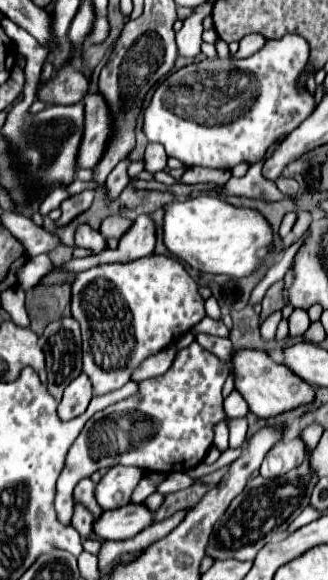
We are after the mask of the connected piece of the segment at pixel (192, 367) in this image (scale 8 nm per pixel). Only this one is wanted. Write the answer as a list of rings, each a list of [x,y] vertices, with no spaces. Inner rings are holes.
[[[196,341],[178,351],[172,367],[156,377],[156,379],[146,379],[140,383],[140,393],[123,399],[116,405],[106,407],[104,411],[94,413],[84,429],[80,431],[76,443],[70,447],[68,451],[68,459],[66,459],[66,467],[58,479],[56,485],[56,513],[58,519],[62,523],[70,523],[72,519],[72,511],[74,511],[74,503],[72,503],[72,491],[74,485],[82,479],[92,475],[98,469],[104,467],[114,467],[114,465],[136,465],[142,467],[146,471],[156,471],[156,473],[170,473],[170,471],[190,471],[192,467],[196,467],[208,453],[208,449],[212,447],[214,441],[214,427],[220,421],[226,421],[226,413],[224,413],[224,397],[222,397],[222,387],[224,381],[230,375],[230,367],[220,361],[214,353],[206,351],[204,347],[200,347]]]

